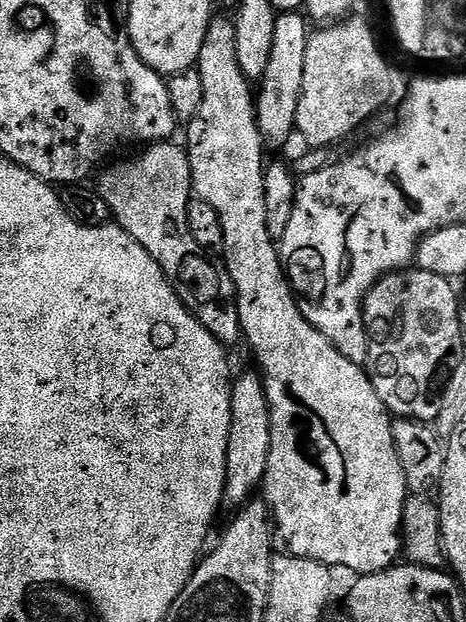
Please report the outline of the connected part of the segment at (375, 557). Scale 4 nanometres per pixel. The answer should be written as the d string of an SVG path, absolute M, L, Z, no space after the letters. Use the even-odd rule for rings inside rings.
M214 18L209 22L209 29L203 42L203 50L199 54L195 65L197 72L203 78L203 106L199 106L197 117L188 121L189 165L191 166L191 178L193 179L194 197L203 202L208 202L215 214L219 214L219 222L223 222L223 242L225 251L223 263L231 278L235 282L237 291L237 309L239 310L239 322L244 339L249 340L253 347L253 356L257 359L256 367L259 375L265 382L265 393L271 410L271 454L267 458L267 474L263 485L263 499L269 506L272 519L275 521L276 531L279 533L279 544L290 556L298 556L304 560L318 560L321 564L328 564L330 569L346 568L352 574L370 576L373 572L382 572L393 567L403 556L403 510L405 509L405 498L409 495L405 479L403 478L403 466L399 466L399 454L395 450L395 438L391 434L393 420L391 413L383 406L379 394L375 394L375 386L369 381L368 371L362 365L351 362L339 354L339 350L307 318L303 318L301 306L293 288L289 285L289 278L285 274L285 266L281 263L281 253L273 236L267 230L267 202L265 201L265 148L267 141L262 136L257 125L257 105L255 103L255 92L251 87L251 81L239 70L239 58L235 54L235 26L233 20L220 20Z

